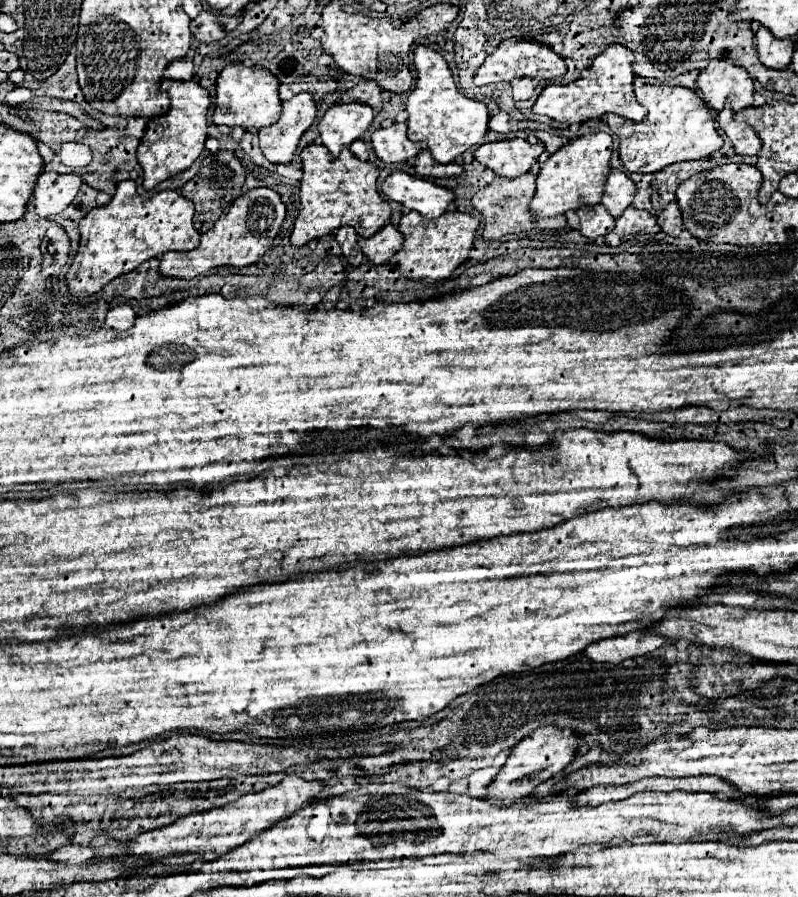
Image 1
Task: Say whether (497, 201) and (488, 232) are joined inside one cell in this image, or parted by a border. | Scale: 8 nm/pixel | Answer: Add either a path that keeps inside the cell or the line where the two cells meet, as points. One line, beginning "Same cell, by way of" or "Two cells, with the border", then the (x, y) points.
Same cell, by way of (506, 206), (502, 218)

